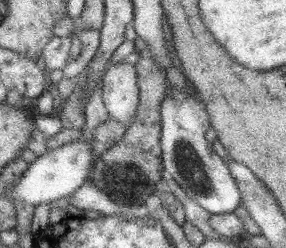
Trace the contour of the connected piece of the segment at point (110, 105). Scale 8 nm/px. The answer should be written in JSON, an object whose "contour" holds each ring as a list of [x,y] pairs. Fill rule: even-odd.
{"contour":[[[131,59],[117,62],[106,71],[102,80],[102,102],[108,118],[125,125],[125,128],[132,122],[139,103],[139,92],[135,83],[133,64],[134,62]]]}

